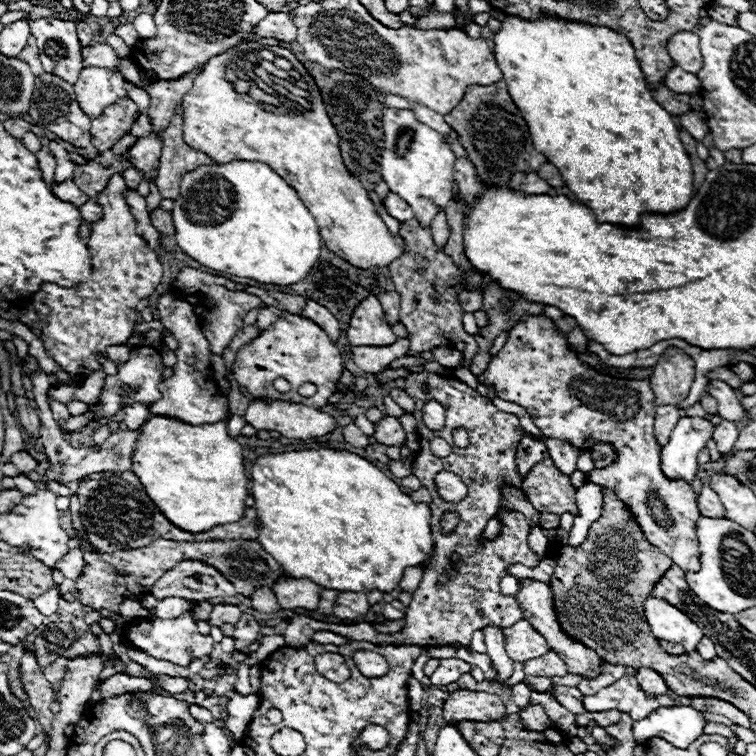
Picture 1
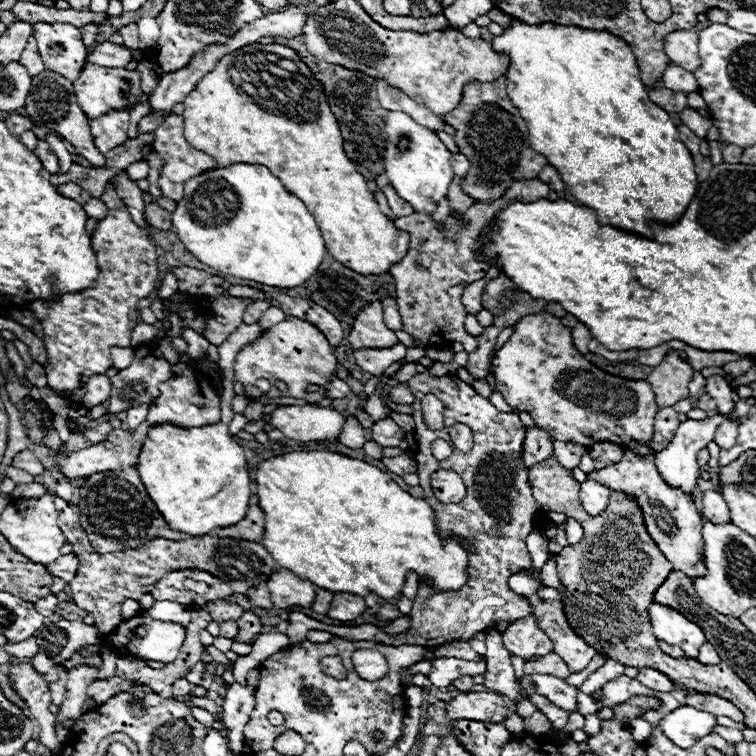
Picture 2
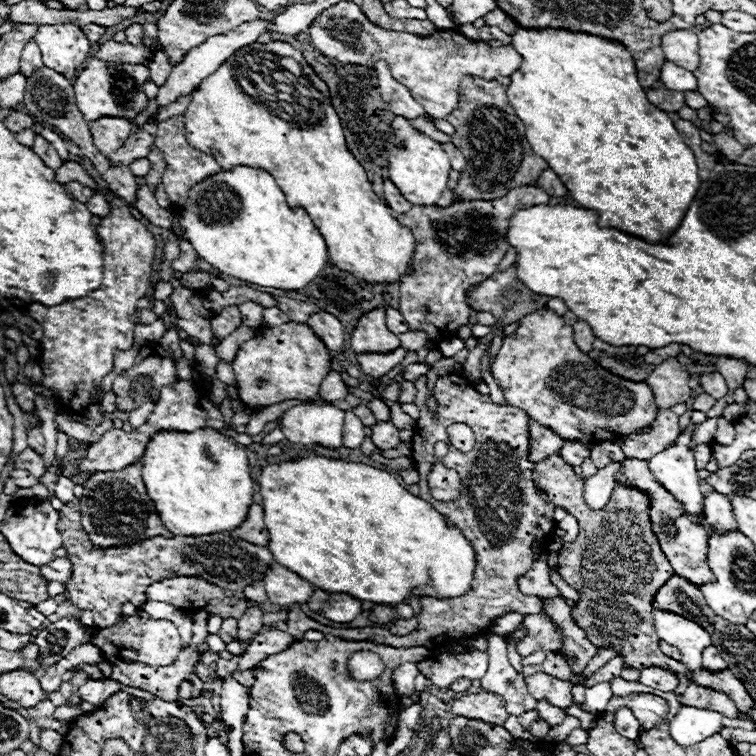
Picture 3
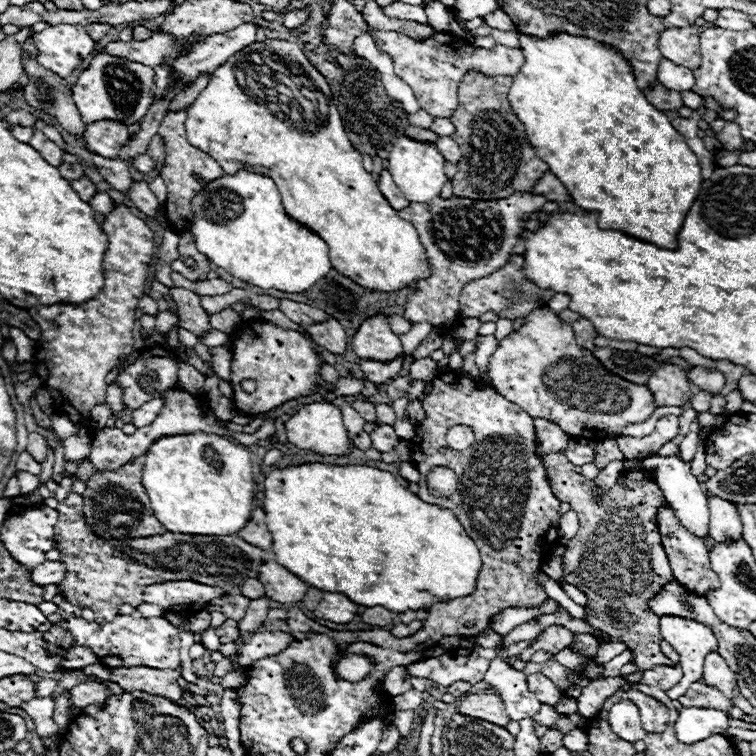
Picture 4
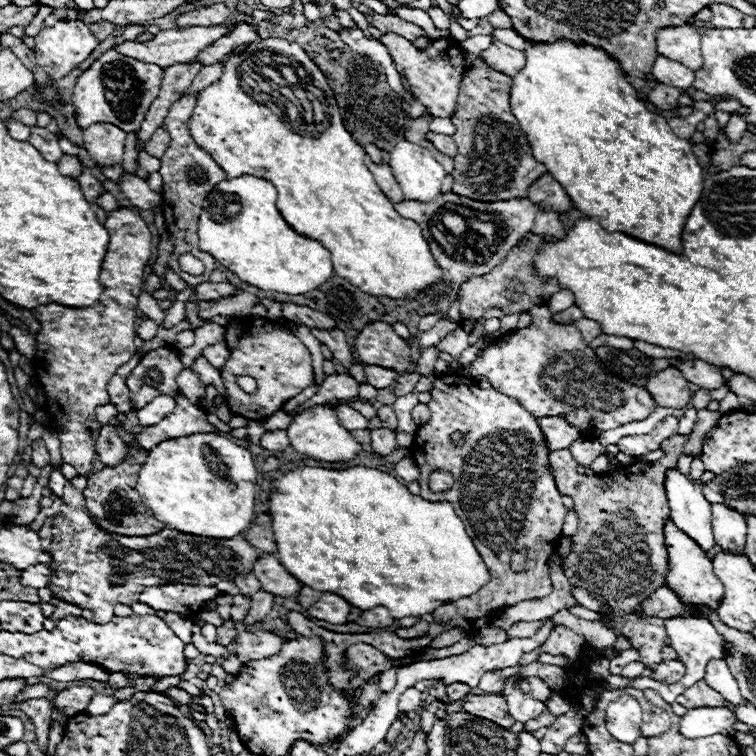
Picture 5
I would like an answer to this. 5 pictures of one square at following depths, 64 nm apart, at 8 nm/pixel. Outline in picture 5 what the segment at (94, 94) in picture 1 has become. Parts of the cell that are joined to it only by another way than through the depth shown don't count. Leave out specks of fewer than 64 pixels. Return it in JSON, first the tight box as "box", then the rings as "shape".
{"box":[72,50,164,132],"shape":[[[106,50],[100,58],[94,60],[88,70],[78,76],[78,82],[74,86],[72,102],[78,126],[84,130],[94,122],[110,122],[126,132],[138,132],[150,104],[158,96],[162,72],[164,68],[160,70],[156,64],[144,64],[128,56],[120,56],[116,50]]]}

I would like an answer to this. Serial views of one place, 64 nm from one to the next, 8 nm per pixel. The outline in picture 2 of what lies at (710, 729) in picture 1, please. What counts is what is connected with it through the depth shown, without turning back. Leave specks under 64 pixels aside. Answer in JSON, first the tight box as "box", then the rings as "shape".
{"box":[712,724,744,744],"shape":[[[716,724],[716,726],[712,728],[712,732],[714,732],[714,734],[720,734],[724,740],[728,740],[728,742],[734,742],[734,744],[744,740],[740,730],[736,730],[736,728],[726,728],[726,726],[720,726],[720,724]]]}

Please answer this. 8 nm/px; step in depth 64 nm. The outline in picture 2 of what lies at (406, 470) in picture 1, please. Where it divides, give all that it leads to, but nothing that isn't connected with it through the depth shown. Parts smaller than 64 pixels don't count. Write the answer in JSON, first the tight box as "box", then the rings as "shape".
{"box":[381,453,417,477],"shape":[[[404,453],[394,458],[384,457],[381,461],[388,470],[401,477],[404,474],[415,473],[417,471],[416,462],[411,453]]]}

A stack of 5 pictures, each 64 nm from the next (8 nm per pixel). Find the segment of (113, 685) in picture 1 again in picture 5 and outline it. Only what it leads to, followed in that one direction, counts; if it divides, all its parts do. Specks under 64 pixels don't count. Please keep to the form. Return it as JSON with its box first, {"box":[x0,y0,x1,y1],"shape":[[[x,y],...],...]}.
{"box":[54,686,96,716],"shape":[[[74,686],[68,690],[62,690],[56,698],[54,698],[54,706],[62,708],[68,716],[76,716],[80,712],[86,710],[86,706],[90,704],[92,696],[96,694],[96,690],[88,688],[88,686]]]}

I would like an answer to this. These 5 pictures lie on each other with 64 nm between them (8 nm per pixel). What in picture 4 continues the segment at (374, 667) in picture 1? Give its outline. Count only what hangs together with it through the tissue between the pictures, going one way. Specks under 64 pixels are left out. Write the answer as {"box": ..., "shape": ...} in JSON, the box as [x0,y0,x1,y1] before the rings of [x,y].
{"box":[337,654,374,682],"shape":[[[348,654],[340,660],[337,665],[337,674],[339,678],[344,678],[348,682],[360,682],[368,678],[368,674],[374,668],[374,660],[368,656],[358,656],[358,654]]]}

